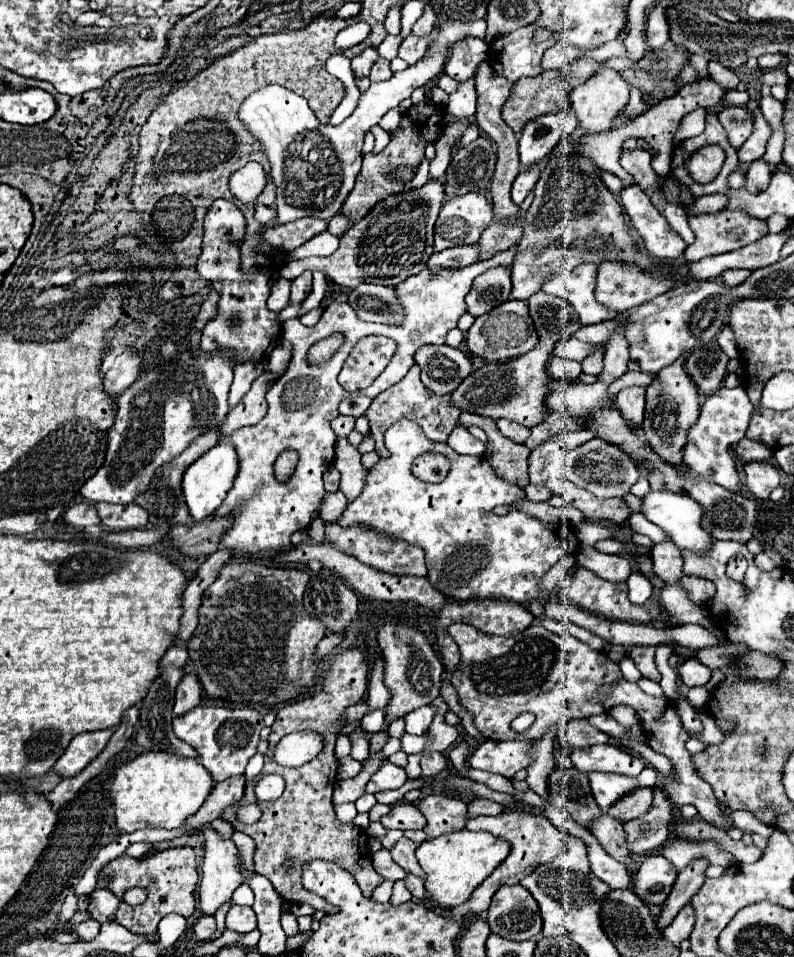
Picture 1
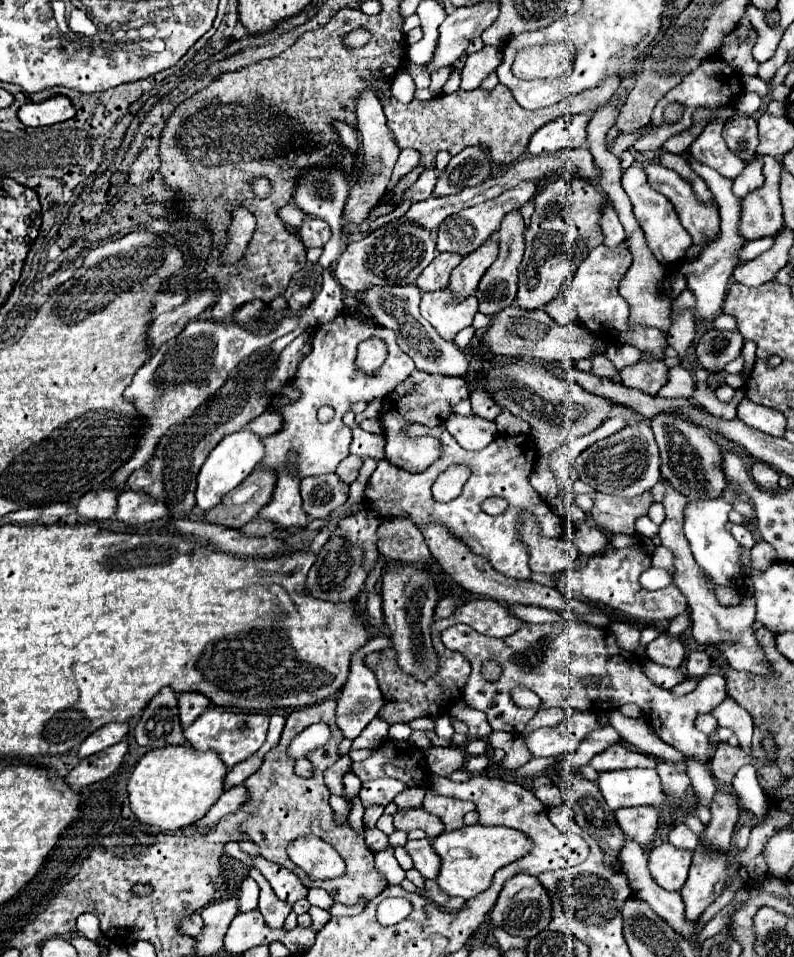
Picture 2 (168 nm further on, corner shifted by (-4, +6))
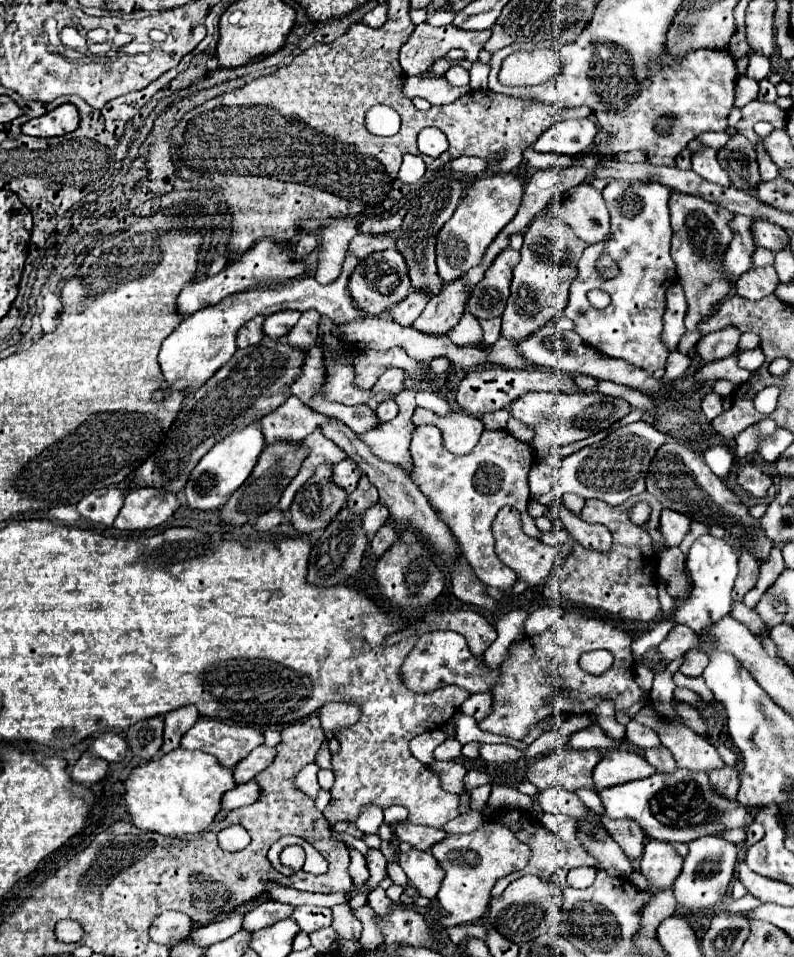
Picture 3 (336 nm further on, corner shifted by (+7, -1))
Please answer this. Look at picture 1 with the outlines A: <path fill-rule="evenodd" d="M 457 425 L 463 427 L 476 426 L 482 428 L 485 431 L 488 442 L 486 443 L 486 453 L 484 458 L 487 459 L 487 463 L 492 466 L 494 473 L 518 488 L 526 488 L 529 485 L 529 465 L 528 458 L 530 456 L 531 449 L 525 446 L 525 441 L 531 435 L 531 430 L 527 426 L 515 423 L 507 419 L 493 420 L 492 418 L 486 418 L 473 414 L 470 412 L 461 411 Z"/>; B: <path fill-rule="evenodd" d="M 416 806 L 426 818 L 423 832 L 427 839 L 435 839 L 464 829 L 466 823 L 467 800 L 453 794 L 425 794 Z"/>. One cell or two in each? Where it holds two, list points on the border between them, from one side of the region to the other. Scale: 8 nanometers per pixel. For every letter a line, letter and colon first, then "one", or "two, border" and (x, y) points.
A: two, border (496, 420), (496, 427), (502, 435), (515, 442), (523, 443)
B: one

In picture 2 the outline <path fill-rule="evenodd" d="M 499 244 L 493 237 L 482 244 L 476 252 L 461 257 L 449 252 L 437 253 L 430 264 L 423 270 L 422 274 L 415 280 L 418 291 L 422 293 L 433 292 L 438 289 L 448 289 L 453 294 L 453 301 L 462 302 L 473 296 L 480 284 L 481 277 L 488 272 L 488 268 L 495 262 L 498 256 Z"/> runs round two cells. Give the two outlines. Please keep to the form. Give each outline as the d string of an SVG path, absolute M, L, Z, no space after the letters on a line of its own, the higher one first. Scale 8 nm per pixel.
M489 237L476 252L463 257L451 273L446 286L446 289L453 294L453 301L462 302L475 294L481 277L497 259L498 250L498 241Z
M449 252L437 253L430 264L423 270L422 274L415 280L418 291L422 293L433 292L438 289L446 289L449 277L454 268L460 264L463 257Z

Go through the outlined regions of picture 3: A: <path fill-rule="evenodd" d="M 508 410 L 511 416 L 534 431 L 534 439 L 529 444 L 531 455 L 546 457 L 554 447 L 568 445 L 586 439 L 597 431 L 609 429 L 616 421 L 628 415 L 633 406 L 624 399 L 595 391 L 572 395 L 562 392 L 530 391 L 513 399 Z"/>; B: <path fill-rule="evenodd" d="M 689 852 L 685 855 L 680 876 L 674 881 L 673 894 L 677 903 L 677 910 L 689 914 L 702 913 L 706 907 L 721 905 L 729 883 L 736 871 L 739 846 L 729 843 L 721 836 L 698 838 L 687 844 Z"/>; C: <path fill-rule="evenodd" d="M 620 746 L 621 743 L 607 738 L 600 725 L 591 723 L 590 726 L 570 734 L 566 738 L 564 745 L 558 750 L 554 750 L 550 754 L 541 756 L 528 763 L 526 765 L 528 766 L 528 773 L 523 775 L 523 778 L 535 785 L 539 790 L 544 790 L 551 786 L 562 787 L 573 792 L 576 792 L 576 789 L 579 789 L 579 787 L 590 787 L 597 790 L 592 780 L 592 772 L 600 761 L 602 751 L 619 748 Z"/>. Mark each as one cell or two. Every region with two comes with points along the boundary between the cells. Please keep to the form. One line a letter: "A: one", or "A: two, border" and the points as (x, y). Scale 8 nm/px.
A: one
B: one
C: two, border (561, 748), (598, 748), (601, 751)

